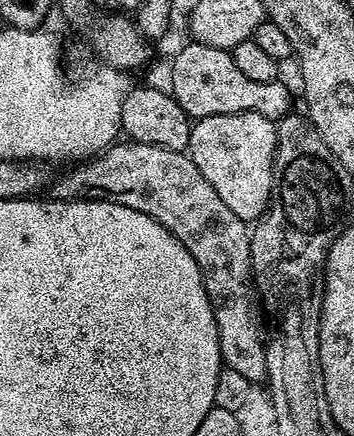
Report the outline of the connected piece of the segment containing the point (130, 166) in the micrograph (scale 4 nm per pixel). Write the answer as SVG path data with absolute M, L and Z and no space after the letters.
M126 140L125 145L114 143L108 149L96 154L84 163L76 164L65 175L50 184L49 193L52 200L57 201L102 201L103 203L119 203L119 207L131 207L131 211L143 211L143 215L151 215L158 221L187 251L191 251L191 259L201 272L201 278L207 291L207 299L213 308L215 323L219 331L219 351L224 368L239 371L252 383L264 382L267 378L267 359L265 358L266 342L261 341L261 333L257 330L257 321L253 318L253 293L251 288L251 258L249 255L250 226L199 175L199 167L189 158L188 152L171 151L167 147L148 145L138 141Z

